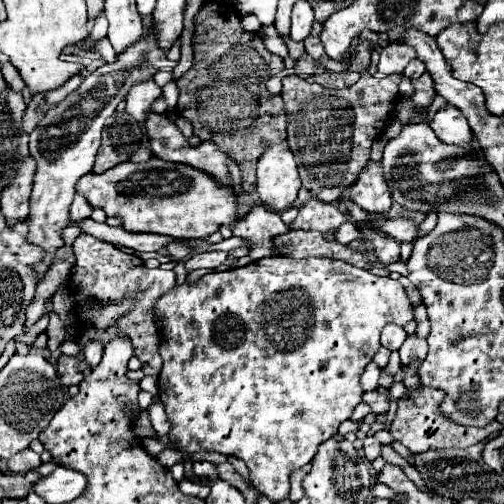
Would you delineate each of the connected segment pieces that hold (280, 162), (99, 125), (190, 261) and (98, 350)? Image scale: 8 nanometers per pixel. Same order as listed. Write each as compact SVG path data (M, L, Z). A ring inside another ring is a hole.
M286 144L270 146L258 160L258 196L274 212L292 206L300 190L294 154Z
M144 34L144 38L140 38L134 46L118 54L118 60L114 64L106 64L92 72L88 78L84 78L78 90L74 90L62 102L52 106L32 130L30 156L36 160L36 172L34 188L30 194L30 212L26 218L26 240L44 250L44 258L32 266L36 272L36 282L44 278L56 256L56 250L64 246L62 230L70 226L70 204L76 194L74 186L84 174L92 172L96 150L100 146L100 132L104 128L106 118L114 114L118 102L126 98L134 82L146 80L158 70L170 70L174 66L176 62L168 60L166 52L160 50L148 34Z
M224 251L200 252L200 254L186 258L184 268L186 268L186 272L192 272L196 268L214 268L214 266L224 264L227 258L228 253Z
M88 342L84 346L84 360L90 364L90 366L96 366L102 358L102 352L104 352L104 346L100 342Z

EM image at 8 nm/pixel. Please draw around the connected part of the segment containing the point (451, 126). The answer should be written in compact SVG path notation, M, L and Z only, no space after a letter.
M446 106L434 114L434 118L428 122L430 128L436 132L436 136L454 146L470 146L472 144L472 130L468 128L466 118L456 106Z

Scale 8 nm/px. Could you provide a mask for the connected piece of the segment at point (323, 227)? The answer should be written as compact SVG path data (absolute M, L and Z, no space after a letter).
M310 198L304 202L304 206L298 210L298 216L294 220L294 228L300 230L318 230L318 232L334 232L346 216L340 212L338 202L320 202L318 198Z

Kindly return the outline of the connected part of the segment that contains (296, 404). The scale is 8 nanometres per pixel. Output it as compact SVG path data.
M270 256L258 262L250 262L242 268L232 268L224 272L210 272L200 278L196 284L182 284L162 296L156 304L156 314L162 316L162 332L160 332L160 356L164 360L164 368L158 376L158 394L160 402L166 408L168 420L172 422L170 436L176 440L176 448L184 452L198 452L198 450L214 450L226 456L236 456L246 462L250 468L250 482L272 502L280 502L288 498L290 492L290 472L308 464L318 446L332 438L338 432L338 426L348 420L354 408L362 402L362 384L360 376L364 368L372 362L374 354L380 348L380 332L386 324L406 324L414 318L414 310L406 296L404 286L398 280L376 276L364 268L356 268L354 264L334 260L334 258L290 258L290 256Z

